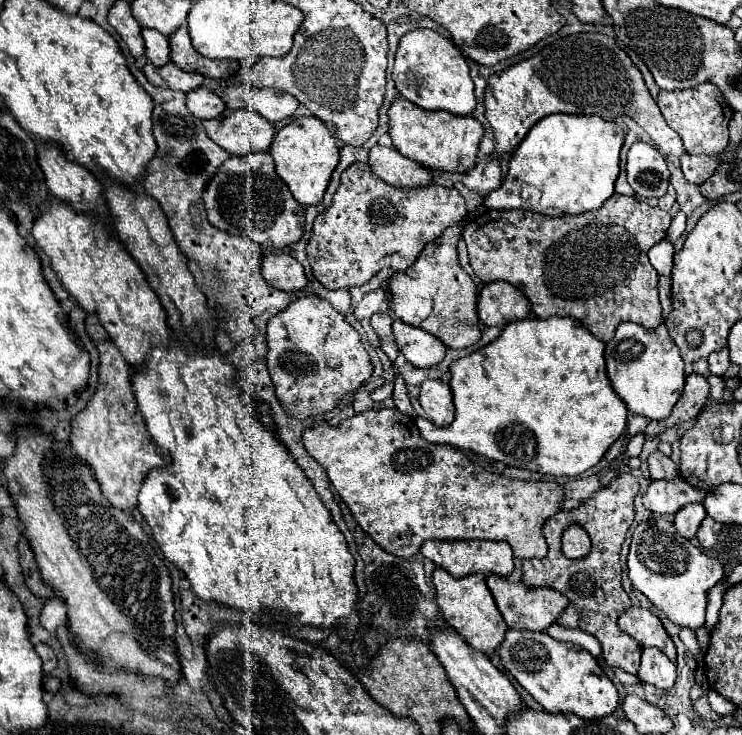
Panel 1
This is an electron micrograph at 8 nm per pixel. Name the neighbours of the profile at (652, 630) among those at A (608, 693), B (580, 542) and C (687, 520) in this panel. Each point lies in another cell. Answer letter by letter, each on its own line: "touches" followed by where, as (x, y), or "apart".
A: apart
B: apart
C: apart

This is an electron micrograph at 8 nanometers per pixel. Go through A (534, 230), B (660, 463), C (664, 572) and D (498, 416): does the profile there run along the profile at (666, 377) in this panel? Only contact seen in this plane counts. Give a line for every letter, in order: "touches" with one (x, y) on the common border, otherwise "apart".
A: touches (632, 322)
B: apart
C: apart
D: touches (610, 381)

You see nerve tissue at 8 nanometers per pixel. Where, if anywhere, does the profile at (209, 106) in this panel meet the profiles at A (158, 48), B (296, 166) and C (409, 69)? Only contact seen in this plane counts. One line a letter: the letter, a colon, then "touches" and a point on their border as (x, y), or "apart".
A: apart
B: apart
C: apart

